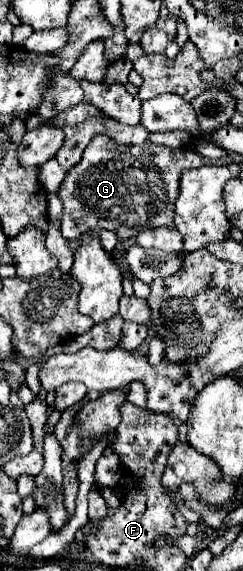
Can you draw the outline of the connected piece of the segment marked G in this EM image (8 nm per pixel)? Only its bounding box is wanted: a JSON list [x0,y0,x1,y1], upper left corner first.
[57,136,225,242]

